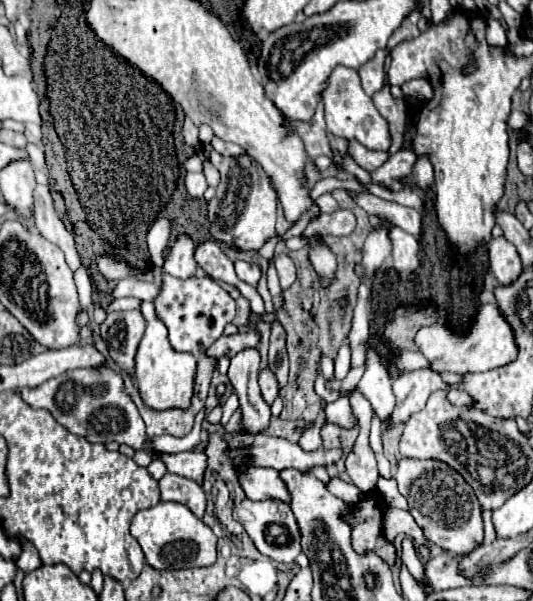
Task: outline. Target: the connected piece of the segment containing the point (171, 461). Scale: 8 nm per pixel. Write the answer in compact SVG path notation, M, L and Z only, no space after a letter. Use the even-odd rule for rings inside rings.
M155 451L155 453L167 465L169 473L175 473L175 475L181 475L181 477L187 477L187 479L201 483L203 471L205 471L205 453L203 451L185 451L185 453L159 453L159 451Z

